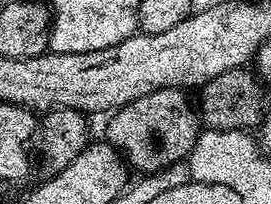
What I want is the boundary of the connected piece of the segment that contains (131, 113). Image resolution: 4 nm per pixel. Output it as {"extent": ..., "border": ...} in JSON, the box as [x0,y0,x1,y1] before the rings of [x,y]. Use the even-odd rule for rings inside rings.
{"extent":[108,87,199,172],"border":[[[164,87],[155,93],[135,97],[135,101],[108,116],[108,142],[121,152],[126,164],[134,172],[161,171],[180,159],[181,162],[188,160],[189,151],[199,134],[199,115],[185,95],[188,94],[184,90]]]}

